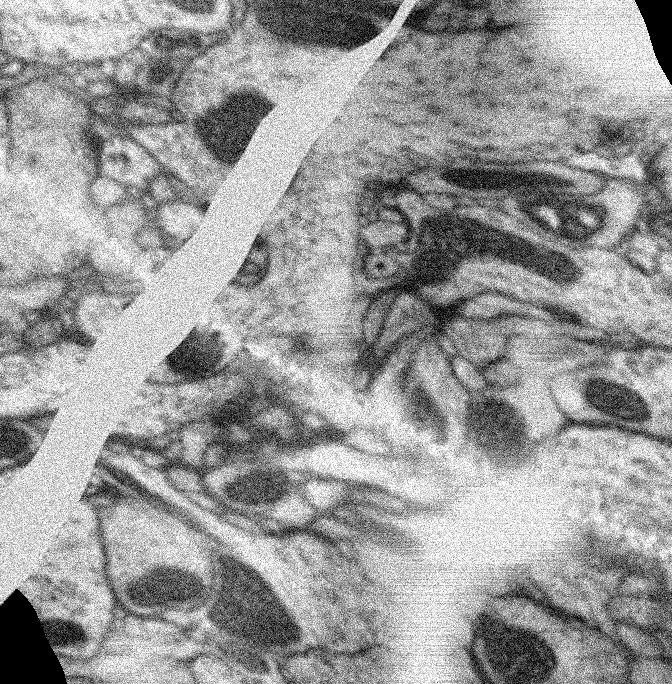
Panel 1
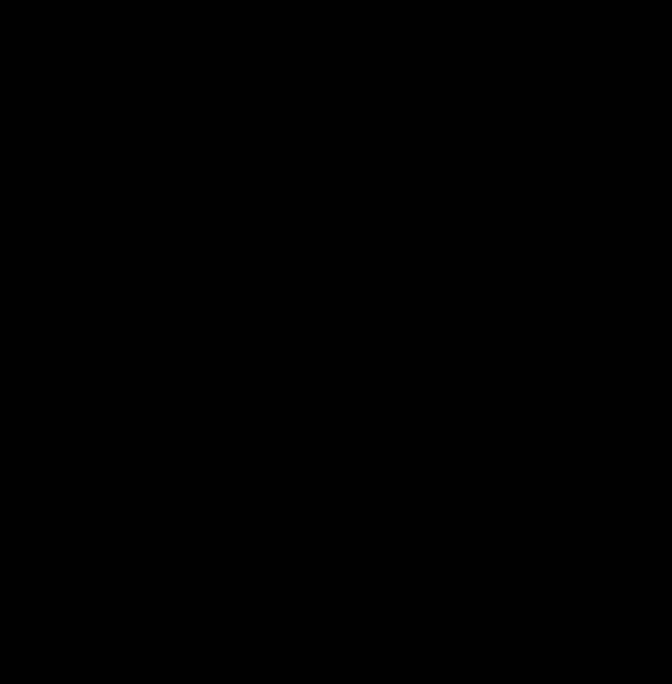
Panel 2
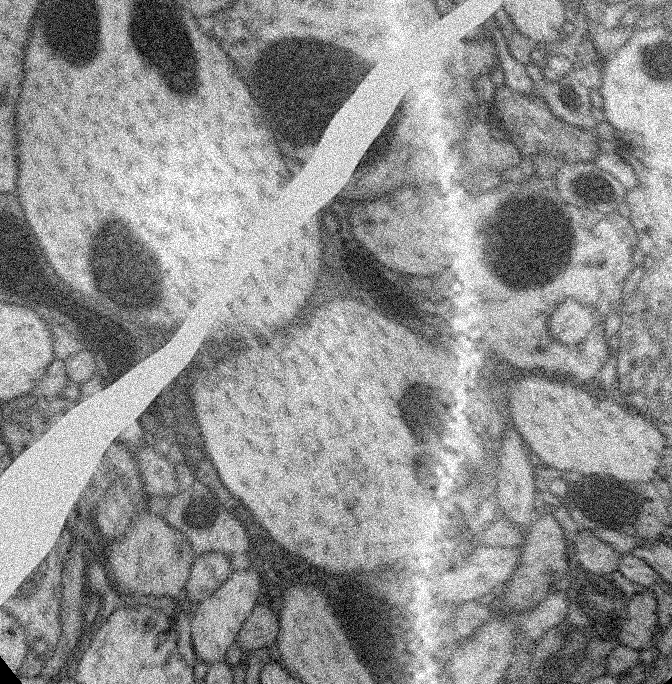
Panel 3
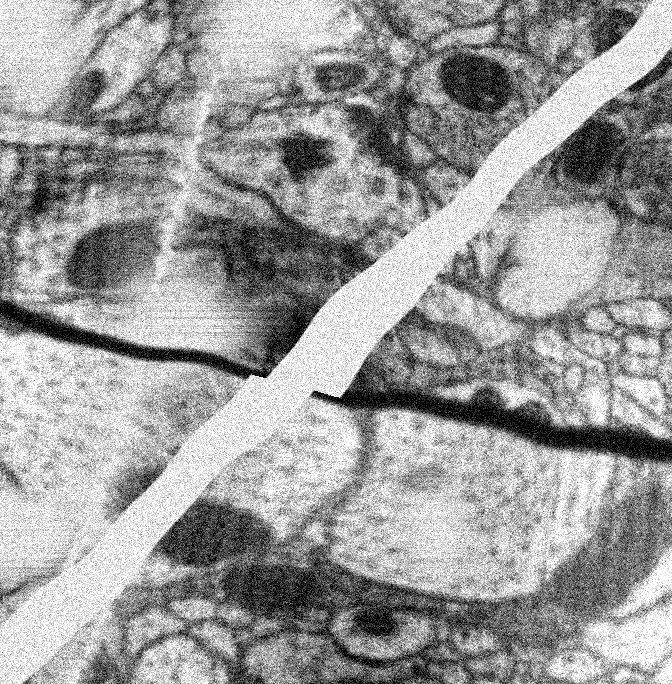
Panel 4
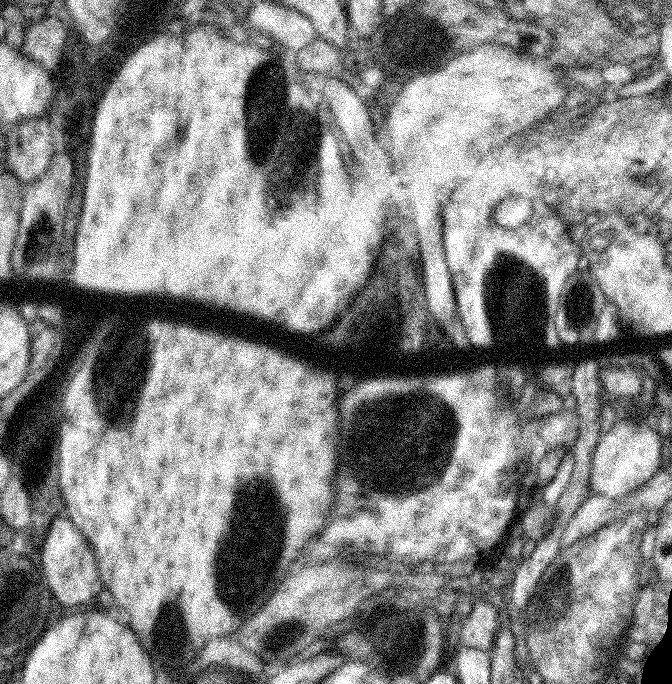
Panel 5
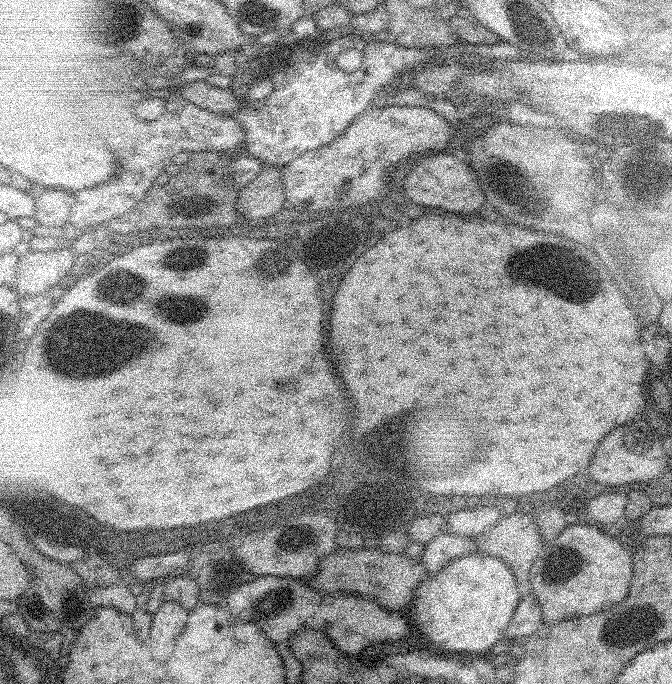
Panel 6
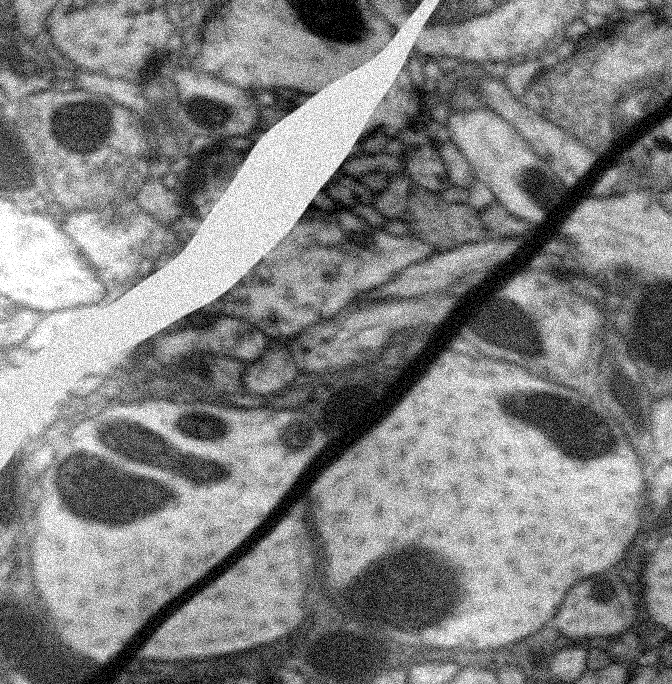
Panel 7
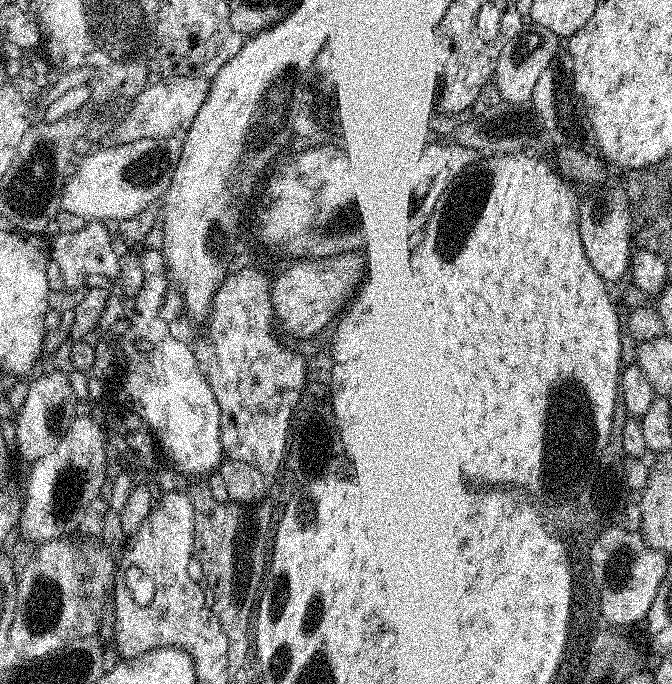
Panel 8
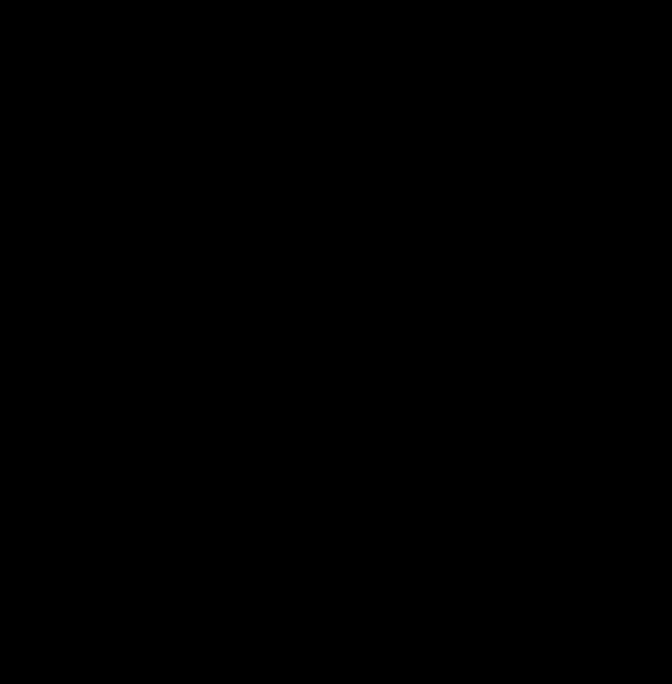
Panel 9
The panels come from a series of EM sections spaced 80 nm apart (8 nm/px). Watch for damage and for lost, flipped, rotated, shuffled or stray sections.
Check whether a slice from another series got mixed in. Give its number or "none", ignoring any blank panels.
1

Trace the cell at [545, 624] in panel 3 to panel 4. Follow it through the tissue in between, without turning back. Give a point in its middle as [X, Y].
[647, 393]

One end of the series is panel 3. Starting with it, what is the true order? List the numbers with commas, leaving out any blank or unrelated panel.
3, 5, 4, 7, 6, 8

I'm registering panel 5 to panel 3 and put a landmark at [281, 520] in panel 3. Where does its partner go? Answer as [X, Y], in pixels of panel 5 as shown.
[110, 156]

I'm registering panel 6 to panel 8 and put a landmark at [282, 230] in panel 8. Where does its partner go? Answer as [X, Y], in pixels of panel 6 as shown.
[509, 159]

